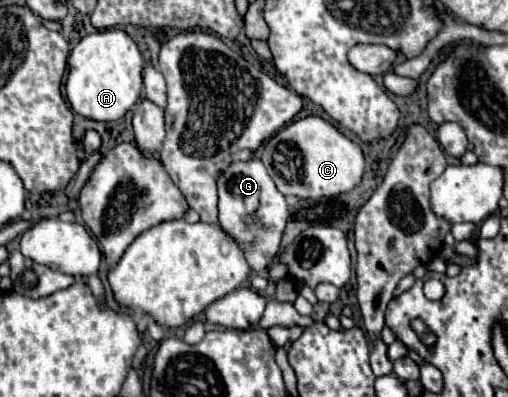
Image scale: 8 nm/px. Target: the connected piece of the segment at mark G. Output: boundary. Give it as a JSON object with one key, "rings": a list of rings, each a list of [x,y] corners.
{"rings":[[[260,159],[234,161],[216,177],[218,185],[218,223],[246,251],[246,261],[256,273],[264,273],[278,255],[280,237],[286,227],[288,207]]]}

